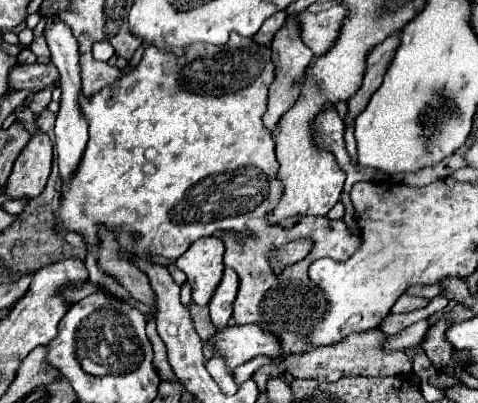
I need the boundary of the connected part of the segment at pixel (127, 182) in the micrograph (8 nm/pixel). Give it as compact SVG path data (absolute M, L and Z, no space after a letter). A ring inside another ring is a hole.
M232 33L230 41L222 47L192 45L192 49L186 49L184 57L176 57L174 53L160 53L158 49L146 47L140 65L128 71L120 81L116 81L116 85L102 89L100 93L96 93L96 97L90 97L90 99L86 99L80 91L79 101L82 105L82 113L90 125L90 139L88 139L84 157L80 161L80 169L76 171L76 177L72 177L72 181L68 181L68 185L62 187L62 201L56 211L56 221L64 223L66 231L82 233L86 243L92 243L92 245L98 243L98 235L96 235L98 223L104 223L108 225L108 229L116 231L118 241L122 243L120 247L126 253L134 251L138 255L162 255L172 261L176 261L190 247L190 243L194 243L200 237L214 235L216 231L232 229L244 235L246 223L250 219L266 219L274 211L274 207L280 203L280 195L284 189L284 185L278 179L280 163L276 159L276 143L272 139L272 133L264 127L264 121L262 121L268 107L268 87L272 81L274 81L274 65L270 59L264 59L264 45L258 45L252 39L244 39L236 33ZM132 231L142 235L140 243L132 241L132 237L128 235Z

